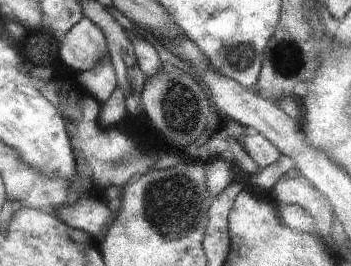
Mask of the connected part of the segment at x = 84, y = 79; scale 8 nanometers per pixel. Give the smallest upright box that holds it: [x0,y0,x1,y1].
[79,54,119,104]

